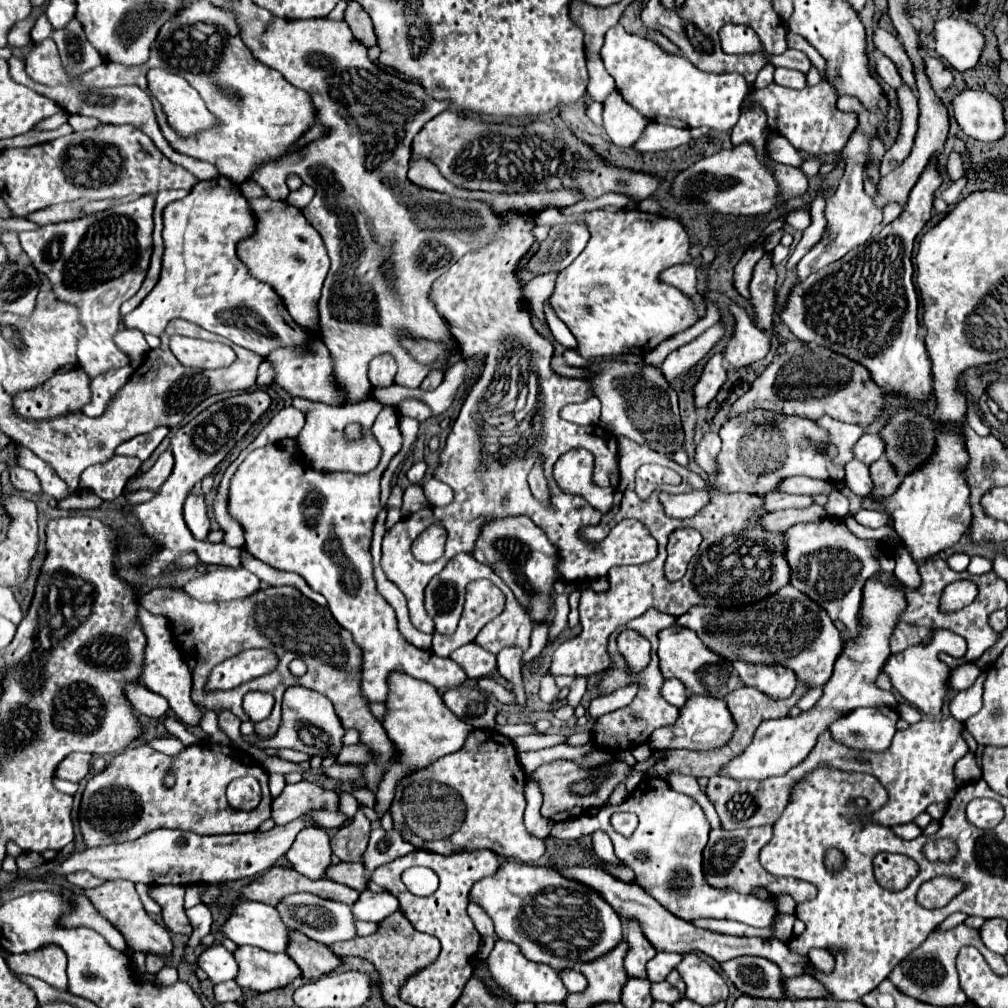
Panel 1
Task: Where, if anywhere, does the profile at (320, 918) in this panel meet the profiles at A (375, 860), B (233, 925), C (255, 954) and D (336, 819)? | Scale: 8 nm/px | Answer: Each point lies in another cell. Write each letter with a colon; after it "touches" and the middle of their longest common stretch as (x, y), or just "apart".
A: apart
B: touches (282, 918)
C: apart
D: apart

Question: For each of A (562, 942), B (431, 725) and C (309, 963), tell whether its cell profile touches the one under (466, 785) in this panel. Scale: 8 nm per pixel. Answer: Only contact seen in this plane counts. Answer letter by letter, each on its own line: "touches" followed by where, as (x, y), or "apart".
A: touches (521, 862)
B: touches (426, 767)
C: apart

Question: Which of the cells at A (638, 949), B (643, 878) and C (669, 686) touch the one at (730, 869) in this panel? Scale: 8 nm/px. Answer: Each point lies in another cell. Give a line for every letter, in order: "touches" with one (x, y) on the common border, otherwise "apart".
A: apart
B: touches (705, 876)
C: apart

